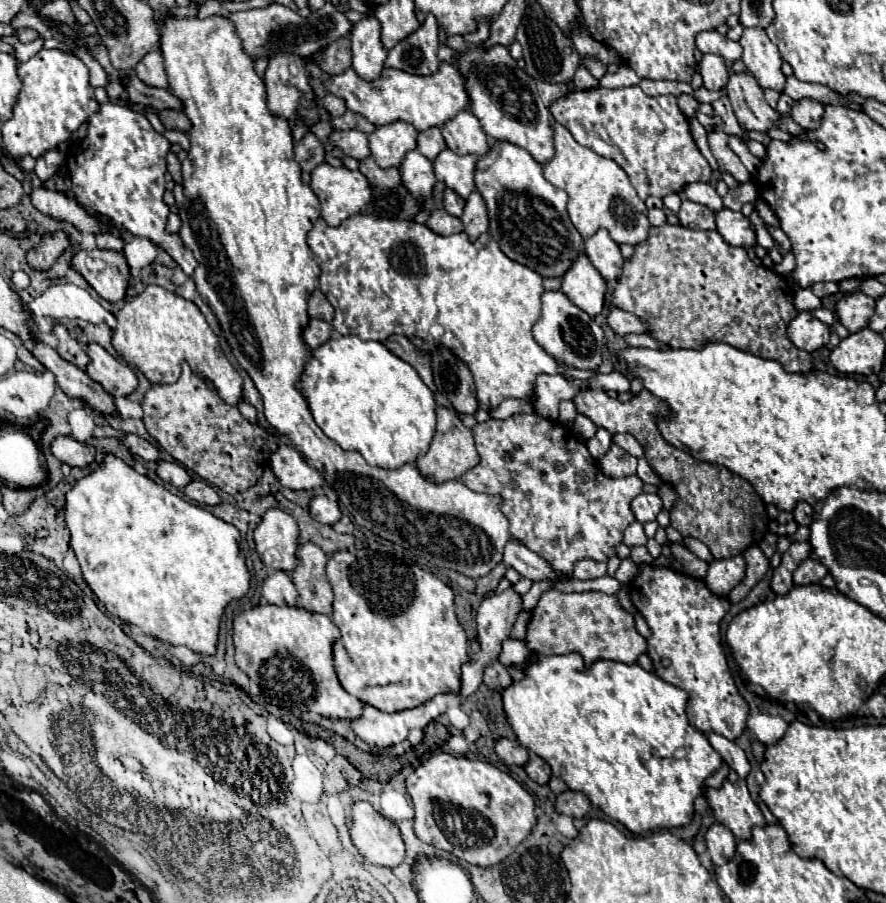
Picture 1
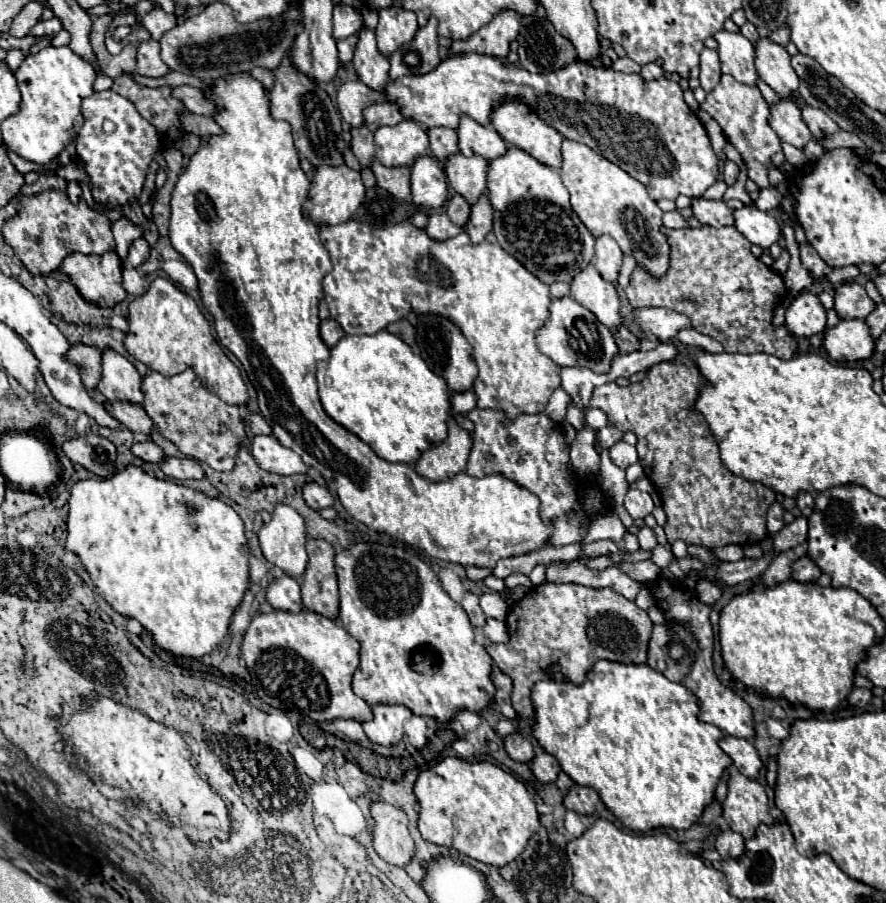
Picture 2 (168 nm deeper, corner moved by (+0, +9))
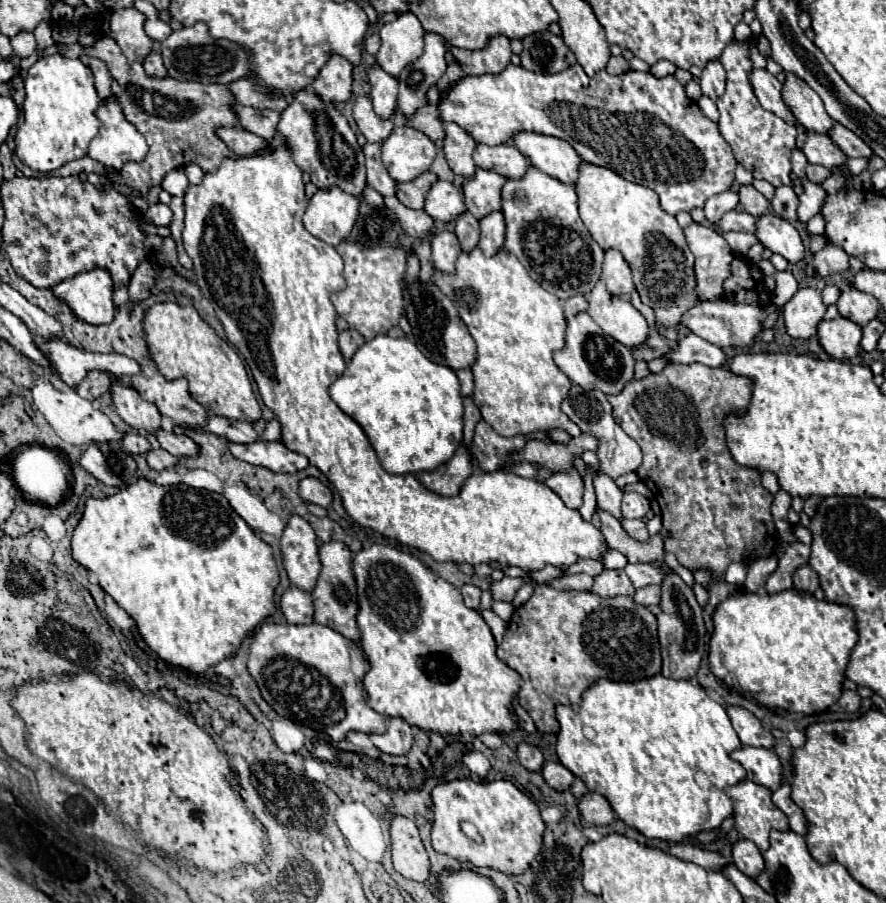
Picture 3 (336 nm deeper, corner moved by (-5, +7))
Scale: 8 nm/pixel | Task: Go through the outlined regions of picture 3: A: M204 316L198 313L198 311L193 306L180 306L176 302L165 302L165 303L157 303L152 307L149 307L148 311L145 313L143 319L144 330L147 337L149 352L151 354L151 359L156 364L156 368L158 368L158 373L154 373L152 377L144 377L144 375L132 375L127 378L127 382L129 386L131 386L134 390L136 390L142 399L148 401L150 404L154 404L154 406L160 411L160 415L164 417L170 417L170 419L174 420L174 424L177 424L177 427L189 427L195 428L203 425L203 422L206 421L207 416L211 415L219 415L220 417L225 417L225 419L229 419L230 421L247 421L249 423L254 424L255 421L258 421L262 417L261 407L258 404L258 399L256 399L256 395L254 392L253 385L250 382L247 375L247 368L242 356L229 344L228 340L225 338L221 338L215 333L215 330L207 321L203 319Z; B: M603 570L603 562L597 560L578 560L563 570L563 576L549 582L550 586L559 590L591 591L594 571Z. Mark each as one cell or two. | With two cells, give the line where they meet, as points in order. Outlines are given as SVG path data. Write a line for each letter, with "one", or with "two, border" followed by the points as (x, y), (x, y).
A: two, border (159, 371), (168, 380), (183, 377), (188, 385), (187, 390), (189, 394), (209, 413)
B: two, border (590, 575), (585, 572), (576, 572), (563, 576)

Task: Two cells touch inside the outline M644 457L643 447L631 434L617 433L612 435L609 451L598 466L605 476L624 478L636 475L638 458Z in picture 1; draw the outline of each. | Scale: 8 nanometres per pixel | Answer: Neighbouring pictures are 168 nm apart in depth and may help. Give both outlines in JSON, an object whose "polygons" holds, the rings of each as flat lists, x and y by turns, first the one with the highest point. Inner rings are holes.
{"polygons":[[[617,433,612,435,612,444,617,444,634,458,644,457,643,447,631,434]],[[611,444,607,454,598,461,598,466,605,476,624,478,624,476,636,475,637,461,637,458,630,456,617,444]]]}

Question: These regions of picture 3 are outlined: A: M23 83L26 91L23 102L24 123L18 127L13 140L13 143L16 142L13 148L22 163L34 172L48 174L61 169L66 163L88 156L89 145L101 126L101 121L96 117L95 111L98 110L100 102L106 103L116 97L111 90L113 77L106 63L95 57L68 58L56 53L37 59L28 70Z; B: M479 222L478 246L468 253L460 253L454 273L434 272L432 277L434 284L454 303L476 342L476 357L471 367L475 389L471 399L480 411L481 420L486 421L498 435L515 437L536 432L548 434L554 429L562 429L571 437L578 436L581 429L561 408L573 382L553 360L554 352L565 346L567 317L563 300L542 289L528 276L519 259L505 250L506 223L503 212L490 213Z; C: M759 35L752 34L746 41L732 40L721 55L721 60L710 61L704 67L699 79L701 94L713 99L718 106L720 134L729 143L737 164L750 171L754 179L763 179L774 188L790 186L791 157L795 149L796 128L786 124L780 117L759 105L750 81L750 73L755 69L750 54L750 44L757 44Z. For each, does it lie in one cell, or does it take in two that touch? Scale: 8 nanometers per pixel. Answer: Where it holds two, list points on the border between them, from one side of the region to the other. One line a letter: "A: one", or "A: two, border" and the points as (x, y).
A: two, border (79, 58), (93, 75), (94, 88), (101, 101)
B: two, border (478, 246), (487, 257), (503, 248)
C: two, border (721, 60), (720, 63), (725, 71), (726, 78), (724, 91), (716, 101)

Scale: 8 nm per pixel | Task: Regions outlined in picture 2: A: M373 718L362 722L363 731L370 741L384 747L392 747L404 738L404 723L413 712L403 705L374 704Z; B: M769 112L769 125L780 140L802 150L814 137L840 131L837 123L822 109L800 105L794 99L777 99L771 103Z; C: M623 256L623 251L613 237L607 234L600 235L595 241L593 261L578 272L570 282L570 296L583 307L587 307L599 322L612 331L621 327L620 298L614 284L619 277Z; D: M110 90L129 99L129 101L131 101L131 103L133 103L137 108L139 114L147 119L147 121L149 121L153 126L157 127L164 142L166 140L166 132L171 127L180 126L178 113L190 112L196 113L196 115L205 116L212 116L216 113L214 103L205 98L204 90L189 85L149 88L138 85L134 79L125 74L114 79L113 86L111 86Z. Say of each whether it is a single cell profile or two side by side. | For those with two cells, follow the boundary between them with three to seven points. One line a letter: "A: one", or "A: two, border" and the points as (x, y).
A: one
B: two, border (801, 105), (799, 107), (802, 120), (814, 136)
C: two, border (593, 261), (596, 270), (604, 278), (614, 283)
D: two, border (172, 87), (171, 95), (183, 105), (186, 111)

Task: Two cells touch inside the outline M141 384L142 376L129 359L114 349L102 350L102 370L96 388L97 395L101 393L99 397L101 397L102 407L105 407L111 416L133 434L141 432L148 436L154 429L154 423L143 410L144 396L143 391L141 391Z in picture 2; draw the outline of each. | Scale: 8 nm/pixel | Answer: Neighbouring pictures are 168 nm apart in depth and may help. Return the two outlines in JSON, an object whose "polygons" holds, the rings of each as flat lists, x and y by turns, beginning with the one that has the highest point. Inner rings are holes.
{"polygons":[[[114,349,102,350,102,370,96,393,101,399,128,400,142,404,142,376,135,365]],[[101,399,102,407,110,413,124,428,133,434,144,433,146,436,154,429,154,423,143,410,142,404,131,403,128,400]]]}

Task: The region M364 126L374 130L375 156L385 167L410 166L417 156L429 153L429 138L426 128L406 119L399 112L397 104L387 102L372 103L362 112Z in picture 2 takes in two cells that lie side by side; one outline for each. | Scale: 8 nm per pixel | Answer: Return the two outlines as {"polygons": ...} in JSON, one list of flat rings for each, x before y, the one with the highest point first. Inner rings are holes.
{"polygons":[[[387,102,372,103,365,107,362,112,364,126,370,127,370,130,376,130,377,127,381,126,397,125,403,118,397,104]],[[403,118,392,126,374,130,375,156,385,167,410,166,417,156,429,153,426,128]]]}

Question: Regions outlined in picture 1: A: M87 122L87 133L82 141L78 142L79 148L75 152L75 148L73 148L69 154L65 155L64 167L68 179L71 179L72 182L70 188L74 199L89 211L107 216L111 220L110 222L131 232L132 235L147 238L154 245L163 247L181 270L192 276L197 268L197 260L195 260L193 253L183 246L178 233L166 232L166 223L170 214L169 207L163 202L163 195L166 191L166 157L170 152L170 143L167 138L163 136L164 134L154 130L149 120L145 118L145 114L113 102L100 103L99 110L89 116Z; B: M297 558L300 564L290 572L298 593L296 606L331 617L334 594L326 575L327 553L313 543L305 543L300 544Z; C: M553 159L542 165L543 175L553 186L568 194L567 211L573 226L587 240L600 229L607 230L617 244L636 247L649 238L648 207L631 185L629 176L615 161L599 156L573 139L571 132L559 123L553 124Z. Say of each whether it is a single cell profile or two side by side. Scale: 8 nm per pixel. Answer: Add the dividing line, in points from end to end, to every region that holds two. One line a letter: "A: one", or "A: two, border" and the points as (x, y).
A: one
B: one
C: one

